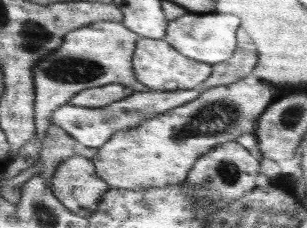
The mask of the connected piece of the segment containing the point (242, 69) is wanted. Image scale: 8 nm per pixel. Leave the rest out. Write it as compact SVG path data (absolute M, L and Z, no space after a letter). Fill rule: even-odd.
M245 30L236 32L236 49L232 57L225 62L217 63L207 80L203 80L199 87L202 91L213 86L225 86L241 79L252 77L253 68L257 64L259 53L253 39Z

